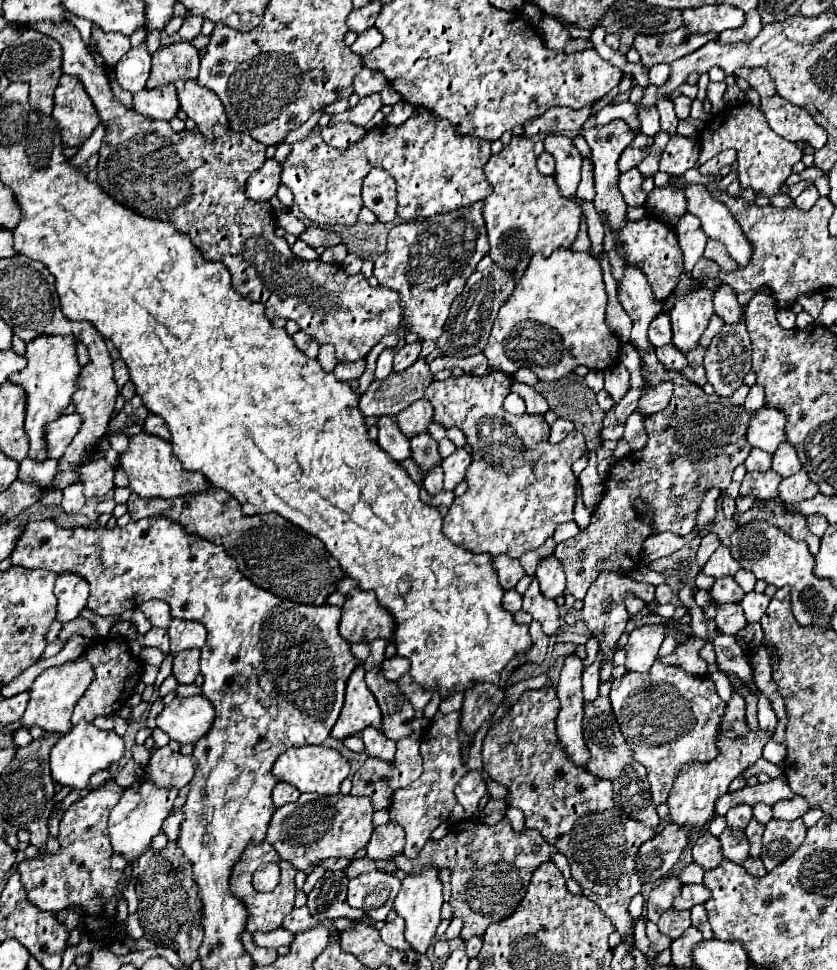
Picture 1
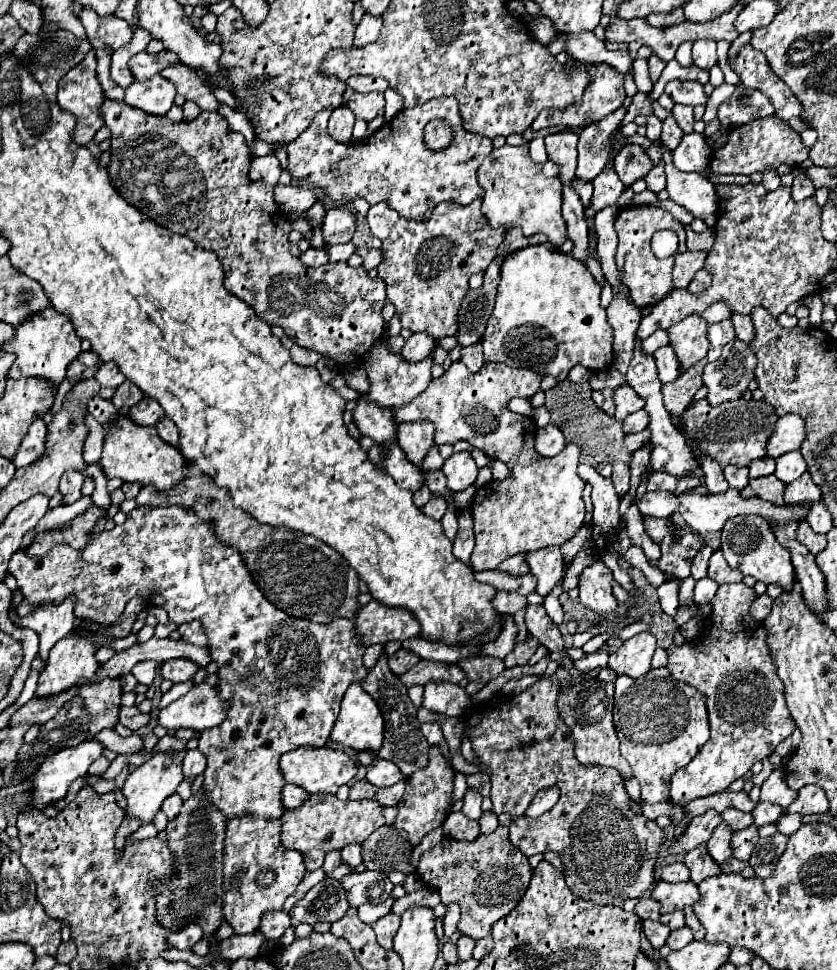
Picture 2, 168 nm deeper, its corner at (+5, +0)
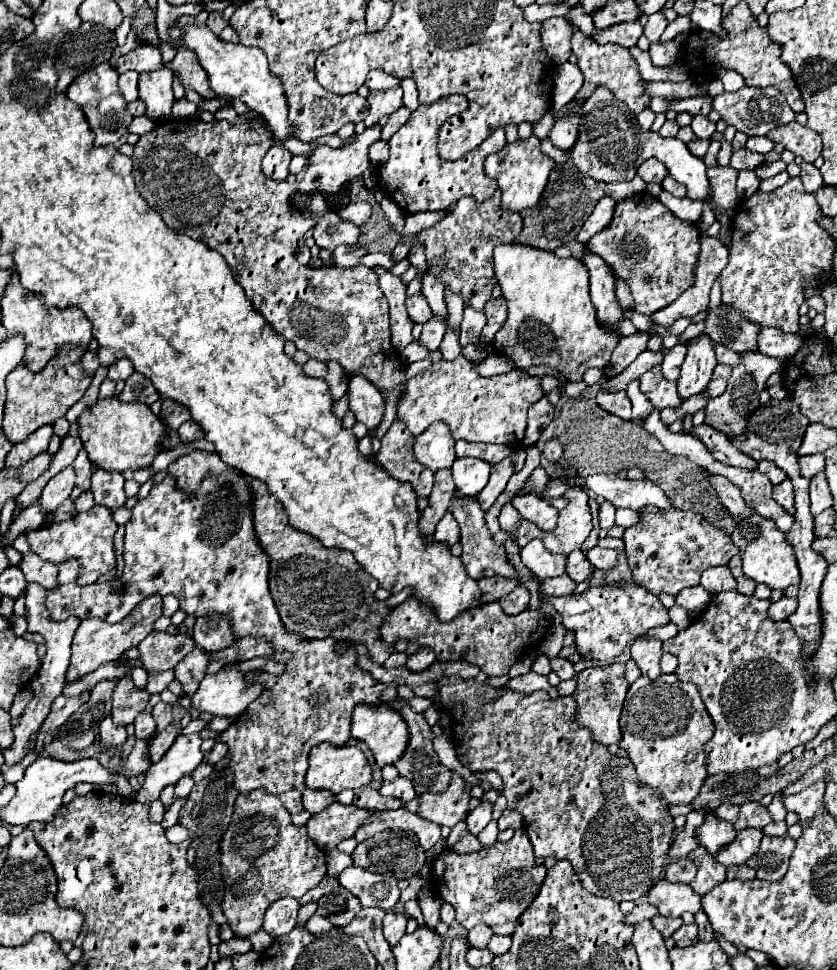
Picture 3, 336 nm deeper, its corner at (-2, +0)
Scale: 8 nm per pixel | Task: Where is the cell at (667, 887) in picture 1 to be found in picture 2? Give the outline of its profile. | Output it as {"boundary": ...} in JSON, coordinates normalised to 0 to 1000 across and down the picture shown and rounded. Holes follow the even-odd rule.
{"boundary":[[[778,924],[778,926],[763,926],[763,930],[761,930],[761,934],[759,934],[759,940],[761,940],[761,944],[763,946],[768,946],[768,948],[785,948],[787,946],[787,936],[790,936],[790,932]]]}

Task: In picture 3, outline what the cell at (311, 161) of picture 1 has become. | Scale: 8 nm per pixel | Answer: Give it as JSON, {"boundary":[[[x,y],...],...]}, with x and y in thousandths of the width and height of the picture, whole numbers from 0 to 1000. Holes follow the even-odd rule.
{"boundary":[[[533,99],[526,101],[519,107],[502,109],[490,118],[490,124],[466,142],[466,165],[461,171],[454,171],[449,177],[450,186],[461,198],[461,202],[471,204],[473,210],[483,221],[495,221],[495,219],[523,219],[523,216],[535,216],[540,210],[545,210],[552,202],[566,202],[571,208],[578,208],[585,204],[593,196],[593,188],[583,184],[578,177],[578,163],[605,148],[602,132],[590,134],[583,144],[578,144],[571,153],[566,153],[559,161],[533,167],[523,161],[521,155],[521,142],[526,130],[542,118],[554,115],[559,109],[559,101],[554,99]]]}

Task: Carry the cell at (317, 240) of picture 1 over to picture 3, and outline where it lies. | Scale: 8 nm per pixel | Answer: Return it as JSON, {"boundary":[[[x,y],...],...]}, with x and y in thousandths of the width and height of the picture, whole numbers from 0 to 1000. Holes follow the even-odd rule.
{"boundary":[[[430,206],[430,208],[425,208],[425,210],[416,210],[413,214],[409,214],[406,219],[406,225],[409,227],[418,227],[418,229],[423,229],[423,231],[432,231],[432,229],[437,229],[440,225],[442,225],[442,221],[444,221],[444,210],[440,208],[440,206]]]}

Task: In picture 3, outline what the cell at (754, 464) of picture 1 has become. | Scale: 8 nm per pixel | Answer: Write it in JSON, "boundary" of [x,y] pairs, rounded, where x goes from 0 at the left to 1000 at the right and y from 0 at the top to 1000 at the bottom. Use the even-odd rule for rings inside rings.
{"boundary":[[[910,474],[910,476],[906,478],[906,485],[908,485],[910,489],[915,489],[922,499],[932,499],[932,497],[939,495],[939,489],[937,489],[925,476],[920,476],[920,474]]]}

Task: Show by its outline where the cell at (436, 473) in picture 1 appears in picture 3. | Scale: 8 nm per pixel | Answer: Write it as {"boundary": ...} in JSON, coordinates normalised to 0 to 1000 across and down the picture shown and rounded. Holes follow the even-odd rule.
{"boundary":[[[538,528],[521,542],[519,555],[521,555],[521,559],[535,561],[535,563],[542,563],[545,559],[550,559],[550,544],[547,544],[547,538],[542,536],[542,532]]]}

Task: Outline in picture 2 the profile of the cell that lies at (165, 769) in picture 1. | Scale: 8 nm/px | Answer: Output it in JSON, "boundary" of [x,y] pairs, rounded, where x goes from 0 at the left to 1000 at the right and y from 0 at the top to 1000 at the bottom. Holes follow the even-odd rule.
{"boundary":[[[219,773],[219,802],[233,802],[245,794],[245,779],[238,773]]]}

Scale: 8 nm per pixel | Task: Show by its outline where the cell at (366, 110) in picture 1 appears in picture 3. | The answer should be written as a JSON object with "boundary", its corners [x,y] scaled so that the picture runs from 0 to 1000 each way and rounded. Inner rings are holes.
{"boundary":[[[466,91],[466,93],[447,93],[440,99],[440,107],[442,107],[442,115],[435,124],[437,130],[447,130],[454,126],[454,122],[466,120],[468,115],[473,115],[480,109],[480,91]]]}

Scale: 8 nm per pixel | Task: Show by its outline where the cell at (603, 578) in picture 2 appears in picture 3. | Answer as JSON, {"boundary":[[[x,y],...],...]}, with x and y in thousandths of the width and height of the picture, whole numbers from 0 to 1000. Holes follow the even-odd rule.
{"boundary":[[[686,567],[683,571],[679,571],[676,577],[676,592],[686,598],[686,600],[695,600],[700,596],[705,596],[710,590],[707,581],[703,579],[703,575],[698,573],[695,567]]]}

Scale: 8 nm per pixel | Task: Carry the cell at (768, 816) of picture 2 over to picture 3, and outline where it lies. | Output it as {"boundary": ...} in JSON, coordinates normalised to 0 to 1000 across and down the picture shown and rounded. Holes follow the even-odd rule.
{"boundary":[[[925,821],[925,825],[920,827],[920,831],[918,831],[918,835],[920,835],[920,839],[922,839],[922,845],[937,845],[937,841],[939,841],[939,833],[937,833],[937,829],[934,829],[934,821]]]}

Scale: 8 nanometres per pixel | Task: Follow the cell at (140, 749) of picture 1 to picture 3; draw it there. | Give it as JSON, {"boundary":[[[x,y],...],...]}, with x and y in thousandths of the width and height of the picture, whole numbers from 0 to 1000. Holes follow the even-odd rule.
{"boundary":[[[124,740],[119,746],[119,765],[124,769],[134,769],[134,771],[146,771],[151,765],[151,751],[136,746],[131,740]]]}

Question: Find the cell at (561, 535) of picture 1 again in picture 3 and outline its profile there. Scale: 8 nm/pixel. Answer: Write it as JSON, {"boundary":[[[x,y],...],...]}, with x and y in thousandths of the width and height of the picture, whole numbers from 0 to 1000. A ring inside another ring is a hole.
{"boundary":[[[640,555],[638,559],[631,559],[628,563],[624,563],[621,573],[624,573],[624,581],[628,586],[633,586],[643,598],[664,596],[664,594],[674,592],[676,573],[655,569],[645,555]]]}

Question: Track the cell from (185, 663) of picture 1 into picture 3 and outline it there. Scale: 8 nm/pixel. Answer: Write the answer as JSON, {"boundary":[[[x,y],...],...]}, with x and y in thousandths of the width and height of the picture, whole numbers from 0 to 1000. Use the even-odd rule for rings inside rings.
{"boundary":[[[232,668],[227,674],[220,676],[220,680],[208,689],[210,701],[217,705],[217,711],[222,718],[232,718],[241,699],[246,697],[246,689],[251,685],[251,678],[244,670]]]}

